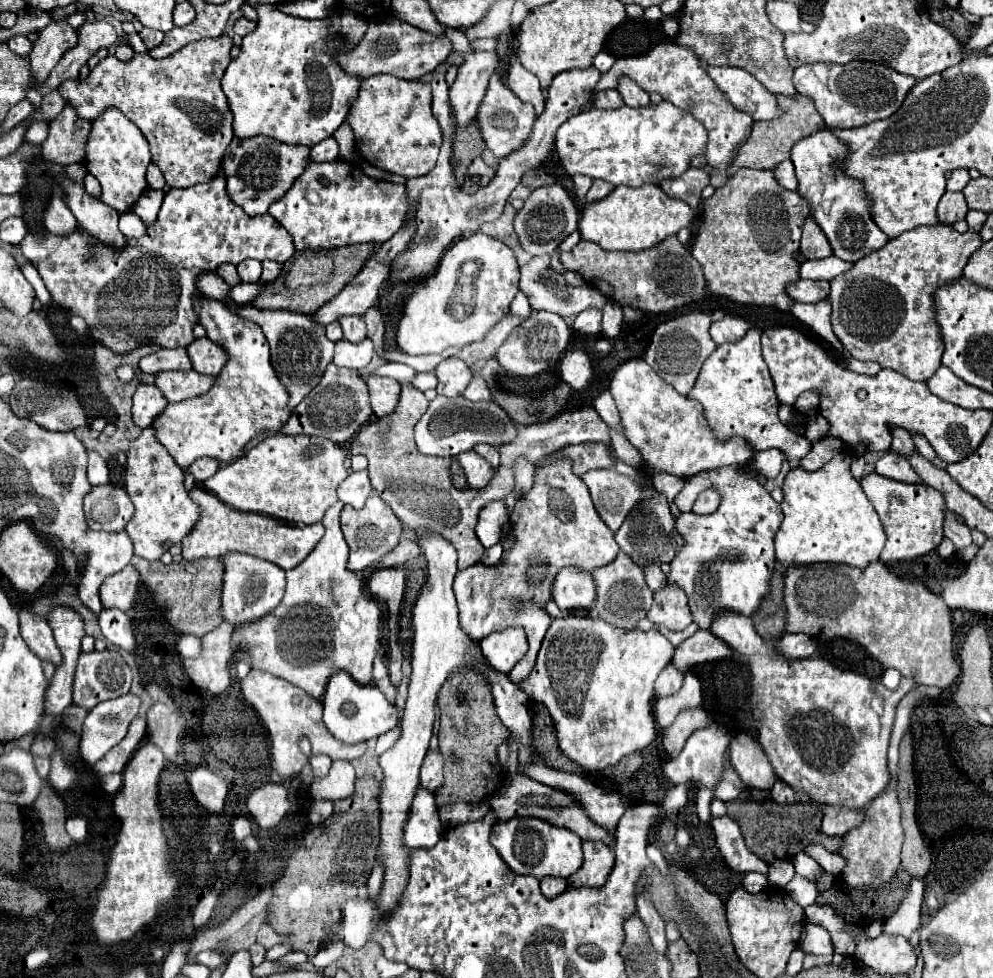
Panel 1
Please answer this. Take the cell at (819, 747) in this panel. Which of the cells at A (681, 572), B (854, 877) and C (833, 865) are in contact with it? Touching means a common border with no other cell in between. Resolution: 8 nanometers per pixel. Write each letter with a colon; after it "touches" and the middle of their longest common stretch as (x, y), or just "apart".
A: touches (728, 613)
B: touches (875, 796)
C: apart

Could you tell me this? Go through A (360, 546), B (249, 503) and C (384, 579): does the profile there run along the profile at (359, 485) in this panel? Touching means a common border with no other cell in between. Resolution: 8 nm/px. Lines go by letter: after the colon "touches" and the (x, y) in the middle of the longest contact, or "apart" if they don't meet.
A: touches (359, 508)
B: touches (338, 485)
C: apart

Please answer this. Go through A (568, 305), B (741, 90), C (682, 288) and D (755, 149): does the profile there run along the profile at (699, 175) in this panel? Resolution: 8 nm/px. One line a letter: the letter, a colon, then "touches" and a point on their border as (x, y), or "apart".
A: apart
B: apart
C: apart
D: apart

